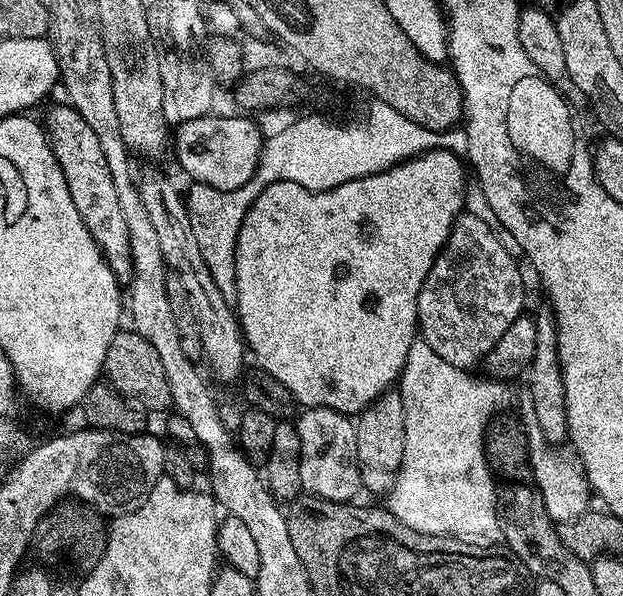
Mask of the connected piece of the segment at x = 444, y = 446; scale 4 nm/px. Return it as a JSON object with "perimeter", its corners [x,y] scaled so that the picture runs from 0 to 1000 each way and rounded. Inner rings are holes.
{"perimeter":[[[668,565],[658,577],[658,591],[652,591],[652,611],[647,624],[642,626],[639,643],[639,659],[645,664],[648,710],[652,711],[652,752],[645,758],[645,779],[636,795],[636,809],[621,831],[620,849],[637,872],[652,879],[652,886],[665,886],[665,893],[673,896],[703,899],[705,903],[727,903],[729,898],[735,896],[740,901],[740,909],[762,909],[766,916],[795,918],[806,903],[806,862],[801,854],[796,857],[796,809],[790,804],[791,784],[787,780],[787,770],[780,760],[780,730],[796,688],[812,686],[822,674],[822,661],[815,656],[817,643],[814,639],[788,638],[780,631],[756,634],[758,631],[756,626],[729,617],[729,611],[716,611],[716,604],[709,604],[709,597],[703,597],[703,591],[697,591],[697,584],[690,584],[690,577],[684,577],[679,565]]]}

